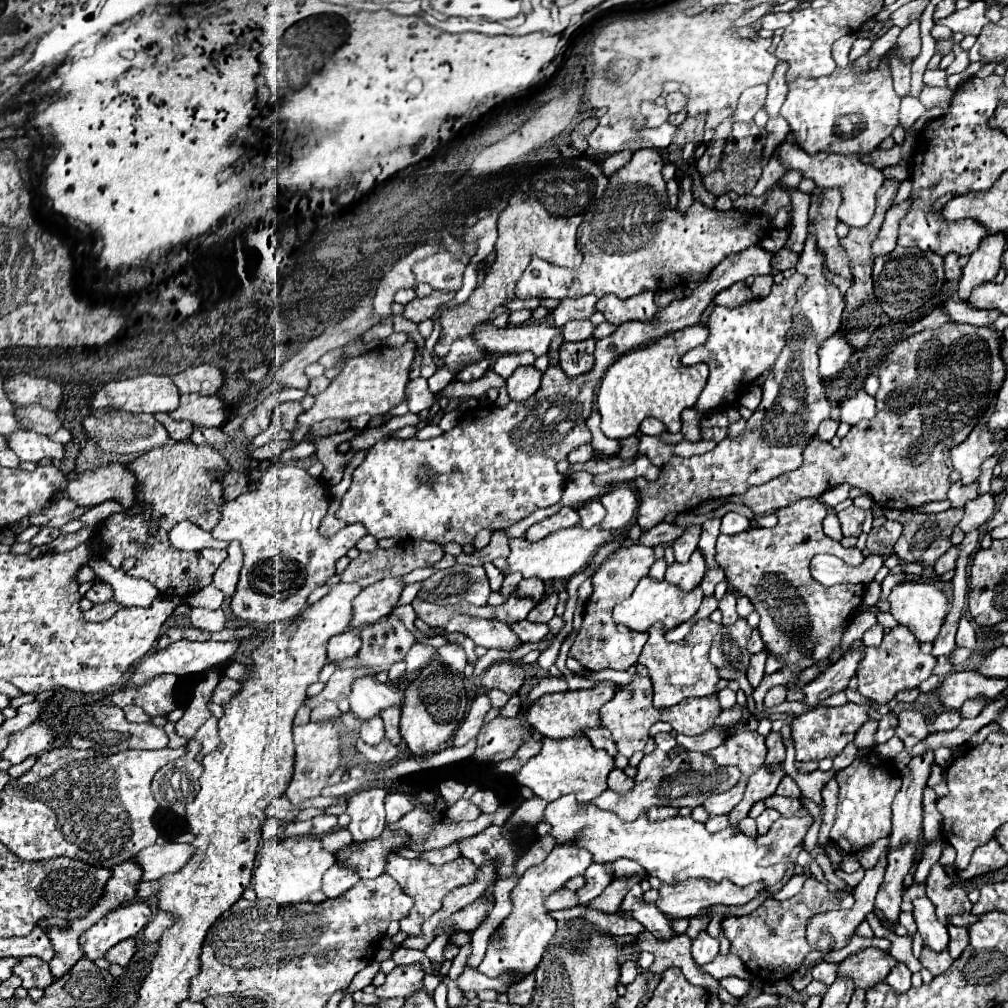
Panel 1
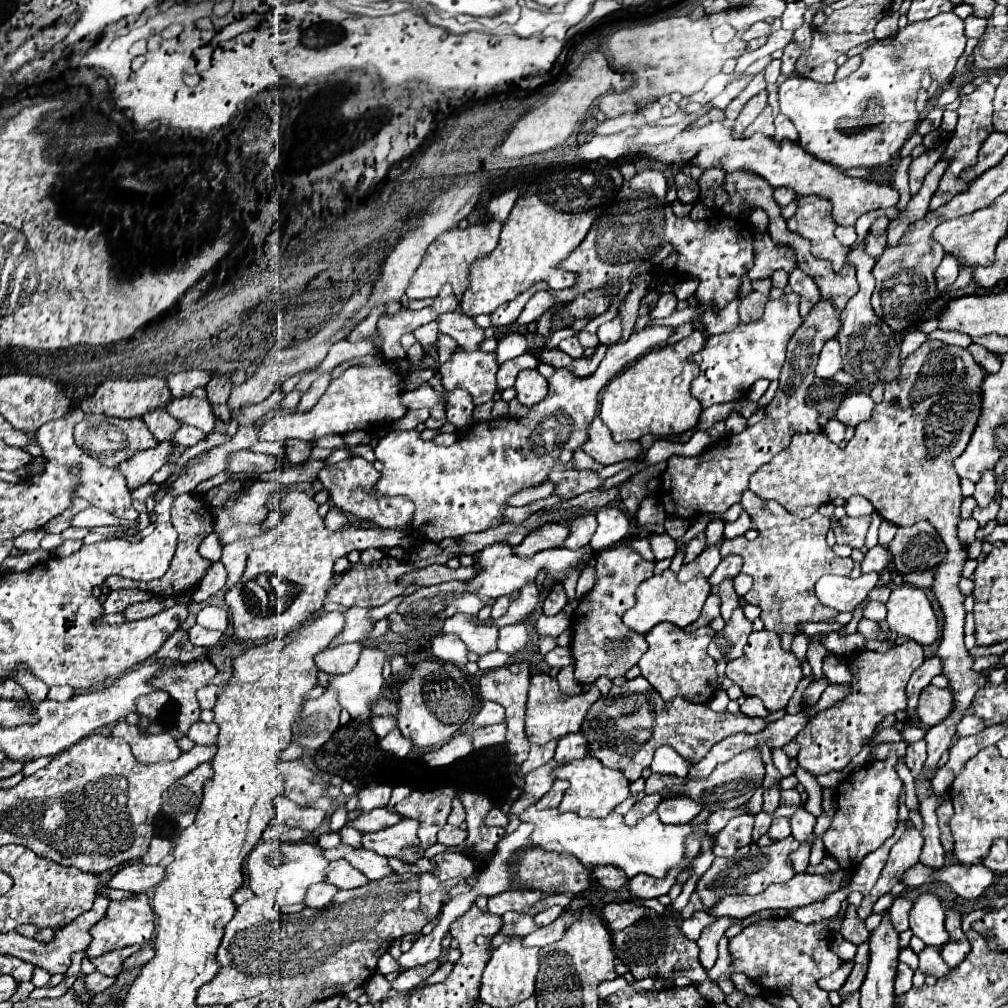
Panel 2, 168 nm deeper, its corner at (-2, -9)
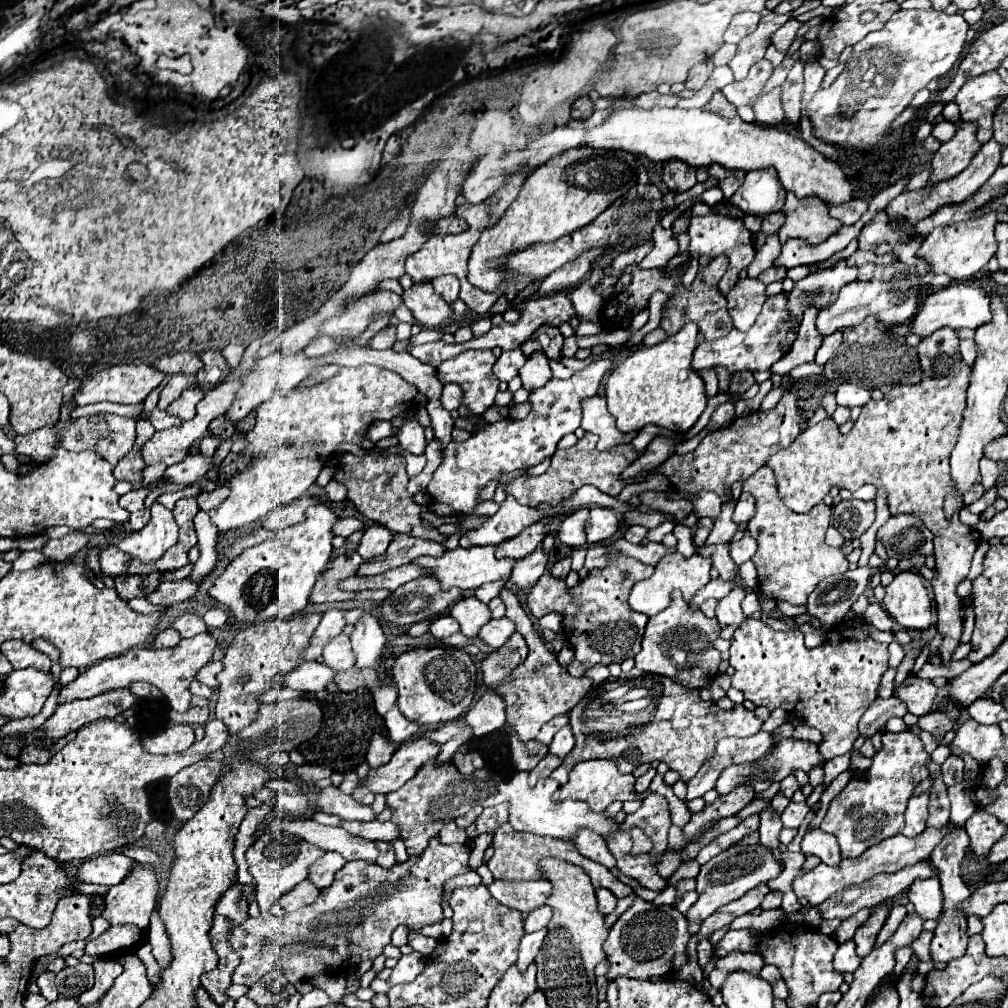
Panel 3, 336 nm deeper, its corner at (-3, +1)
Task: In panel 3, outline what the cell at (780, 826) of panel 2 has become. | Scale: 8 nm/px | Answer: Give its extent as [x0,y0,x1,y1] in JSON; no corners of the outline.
[781,801,811,827]

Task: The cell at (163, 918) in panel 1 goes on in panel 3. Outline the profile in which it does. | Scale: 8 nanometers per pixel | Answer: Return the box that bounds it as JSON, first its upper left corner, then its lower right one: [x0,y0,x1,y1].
[79,957,123,1007]

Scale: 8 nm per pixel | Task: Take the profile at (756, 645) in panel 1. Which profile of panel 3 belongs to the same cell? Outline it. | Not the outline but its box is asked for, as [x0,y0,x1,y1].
[729,619,887,759]

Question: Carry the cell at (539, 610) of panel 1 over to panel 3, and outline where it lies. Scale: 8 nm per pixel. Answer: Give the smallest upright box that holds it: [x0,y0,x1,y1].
[551,557,571,579]

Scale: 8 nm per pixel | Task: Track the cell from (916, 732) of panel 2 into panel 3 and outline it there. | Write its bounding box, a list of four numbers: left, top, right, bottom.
[917,713,955,737]

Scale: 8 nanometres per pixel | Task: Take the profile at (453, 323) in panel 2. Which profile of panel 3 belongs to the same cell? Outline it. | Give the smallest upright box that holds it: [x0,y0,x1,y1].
[401,283,453,329]

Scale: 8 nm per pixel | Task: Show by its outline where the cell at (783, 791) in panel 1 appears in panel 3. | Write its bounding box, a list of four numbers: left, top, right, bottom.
[781,775,799,797]

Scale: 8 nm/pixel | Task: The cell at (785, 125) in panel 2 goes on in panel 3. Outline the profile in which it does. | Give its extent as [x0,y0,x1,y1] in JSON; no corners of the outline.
[781,61,803,125]

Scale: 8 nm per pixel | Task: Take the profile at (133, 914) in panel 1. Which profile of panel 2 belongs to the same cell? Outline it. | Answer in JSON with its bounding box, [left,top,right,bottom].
[86,893,154,959]

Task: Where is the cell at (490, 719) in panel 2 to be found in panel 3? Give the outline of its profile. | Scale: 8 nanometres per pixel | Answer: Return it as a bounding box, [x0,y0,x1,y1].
[465,691,505,737]

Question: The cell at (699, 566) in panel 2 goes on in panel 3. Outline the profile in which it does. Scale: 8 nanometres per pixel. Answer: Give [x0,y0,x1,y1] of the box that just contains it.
[707,493,739,545]

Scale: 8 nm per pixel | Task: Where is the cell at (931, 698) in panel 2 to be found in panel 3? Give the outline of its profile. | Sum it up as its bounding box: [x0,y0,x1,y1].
[893,675,937,717]

